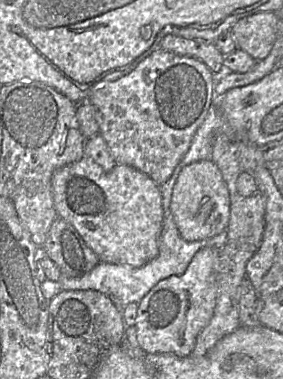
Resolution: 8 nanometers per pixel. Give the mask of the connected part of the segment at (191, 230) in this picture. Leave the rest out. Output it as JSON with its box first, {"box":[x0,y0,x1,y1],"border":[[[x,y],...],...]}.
{"box":[170,161,230,241],"border":[[[198,161],[182,168],[173,187],[170,210],[185,241],[205,241],[225,233],[230,217],[229,191],[220,170],[212,161]]]}

